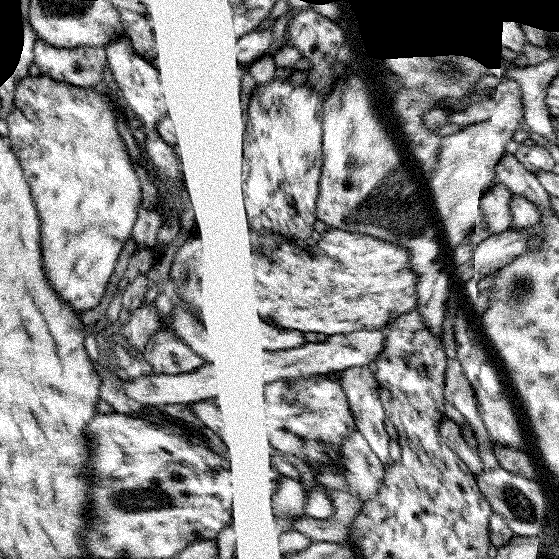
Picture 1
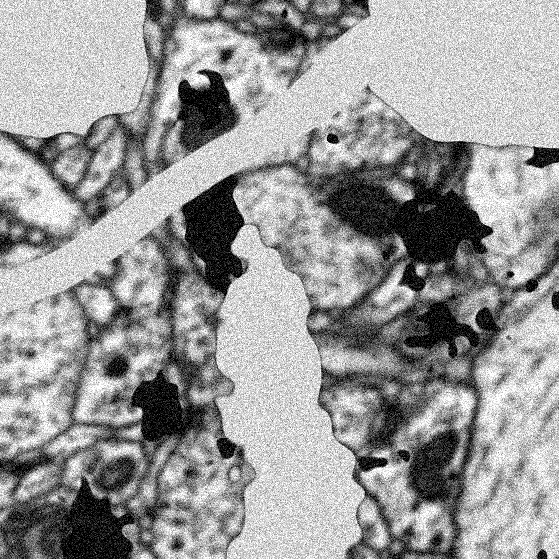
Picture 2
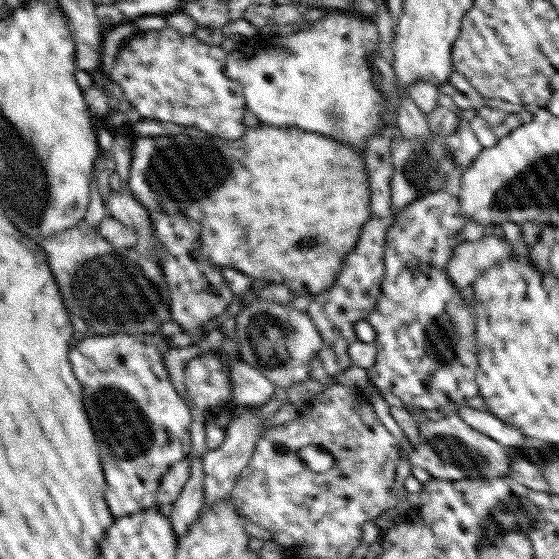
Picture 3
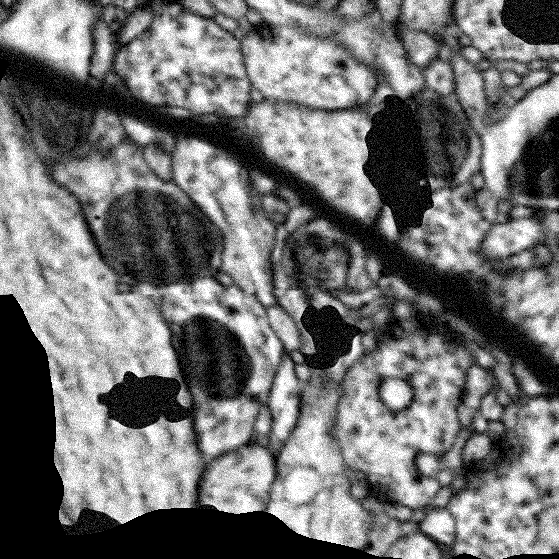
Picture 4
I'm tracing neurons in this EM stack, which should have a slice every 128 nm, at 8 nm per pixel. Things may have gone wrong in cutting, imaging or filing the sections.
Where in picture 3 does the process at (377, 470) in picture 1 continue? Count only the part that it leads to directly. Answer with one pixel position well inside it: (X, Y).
(252, 389)

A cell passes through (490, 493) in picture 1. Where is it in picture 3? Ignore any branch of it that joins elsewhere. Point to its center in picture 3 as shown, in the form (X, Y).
(450, 450)

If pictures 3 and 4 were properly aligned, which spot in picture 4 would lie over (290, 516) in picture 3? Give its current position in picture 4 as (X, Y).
(374, 455)

